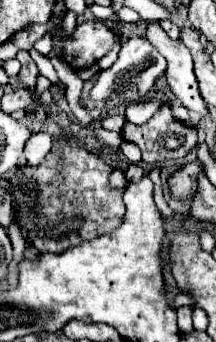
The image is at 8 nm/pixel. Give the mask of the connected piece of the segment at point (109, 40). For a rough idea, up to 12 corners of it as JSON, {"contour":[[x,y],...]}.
{"contour":[[85,21],[69,41],[61,29],[53,45],[63,59],[83,69],[107,55],[121,37],[103,21]]}

